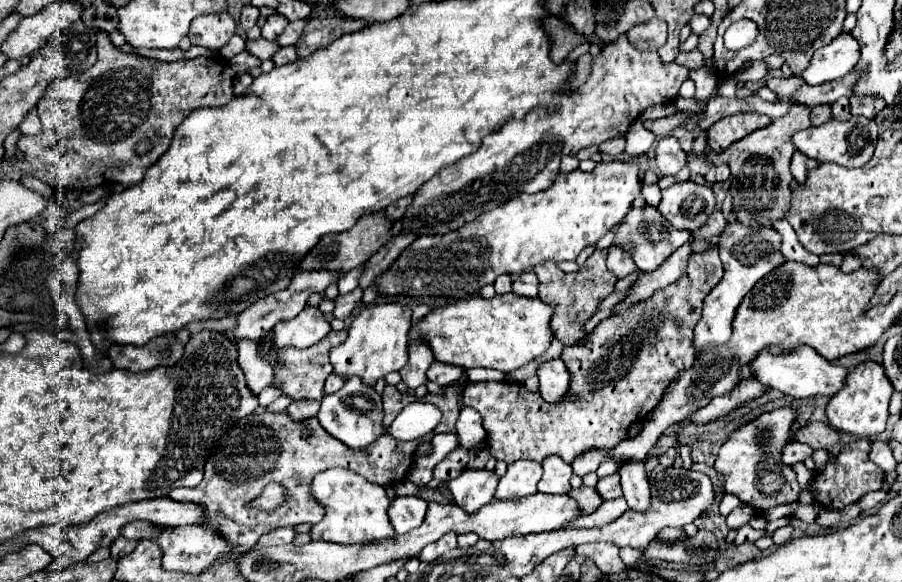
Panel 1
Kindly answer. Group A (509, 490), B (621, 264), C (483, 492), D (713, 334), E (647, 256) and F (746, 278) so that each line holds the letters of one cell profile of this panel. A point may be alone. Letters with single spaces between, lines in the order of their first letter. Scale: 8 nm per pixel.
A
B
C
D F
E

